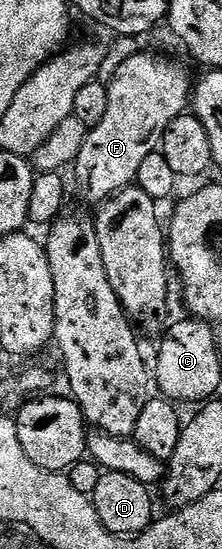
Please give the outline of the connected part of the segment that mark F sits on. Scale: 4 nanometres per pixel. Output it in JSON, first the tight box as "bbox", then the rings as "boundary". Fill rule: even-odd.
{"bbox":[74,55,194,205],"boundary":[[[132,55],[128,60],[125,61],[124,64],[121,65],[120,68],[116,71],[116,76],[113,79],[110,79],[108,83],[108,92],[110,93],[110,101],[106,108],[106,118],[101,121],[98,126],[91,128],[89,130],[88,135],[84,139],[84,144],[82,145],[82,149],[78,153],[78,157],[76,158],[74,164],[74,172],[76,171],[76,191],[81,195],[82,198],[85,199],[88,203],[94,203],[94,205],[101,205],[107,202],[109,198],[113,195],[119,193],[119,191],[123,190],[126,187],[131,186],[136,183],[136,174],[138,173],[138,169],[142,169],[142,161],[146,161],[146,157],[153,153],[159,152],[162,147],[162,140],[164,134],[166,133],[166,129],[169,125],[171,125],[175,119],[177,119],[180,115],[185,114],[189,110],[190,107],[190,96],[194,91],[194,83],[193,80],[188,80],[188,75],[183,71],[182,68],[179,67],[176,63],[171,63],[168,59],[163,59],[160,55]]]}

